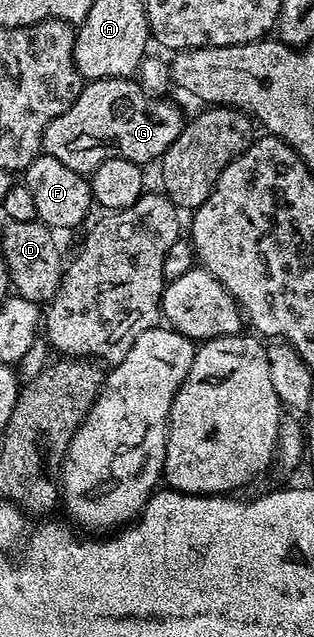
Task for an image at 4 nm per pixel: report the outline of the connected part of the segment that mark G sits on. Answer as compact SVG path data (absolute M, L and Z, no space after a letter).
M114 77L113 79L97 79L88 81L80 88L77 99L57 119L49 123L43 132L42 152L53 159L61 159L65 167L78 173L89 175L105 159L124 157L144 167L150 161L158 162L163 153L181 135L185 124L185 116L171 101L162 101L159 95L152 95L144 89L138 80L131 77Z

